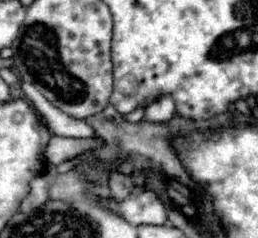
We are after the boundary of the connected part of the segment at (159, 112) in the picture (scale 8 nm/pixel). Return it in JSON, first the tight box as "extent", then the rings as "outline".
{"extent":[146,95,174,121],"outline":[[[160,95],[156,101],[152,101],[148,107],[146,107],[146,119],[148,121],[170,121],[172,113],[174,113],[174,99],[170,95]]]}

